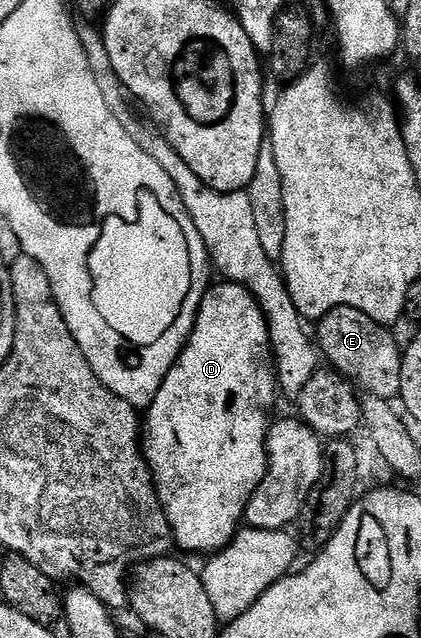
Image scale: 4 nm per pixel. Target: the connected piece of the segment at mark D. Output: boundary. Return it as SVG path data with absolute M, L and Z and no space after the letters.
M225 279L211 284L198 308L198 314L194 320L194 329L190 338L186 340L186 346L176 359L176 363L168 371L160 391L155 395L154 401L144 413L144 452L146 462L150 465L150 473L154 477L154 486L158 488L158 498L168 515L168 523L174 532L174 544L180 550L187 549L190 553L206 553L213 555L219 549L223 549L234 538L243 524L246 516L246 508L260 483L266 474L266 434L272 424L270 408L274 405L274 393L276 397L276 374L274 371L274 359L270 352L270 332L266 326L266 316L262 313L260 303L251 295L245 287L237 285Z

